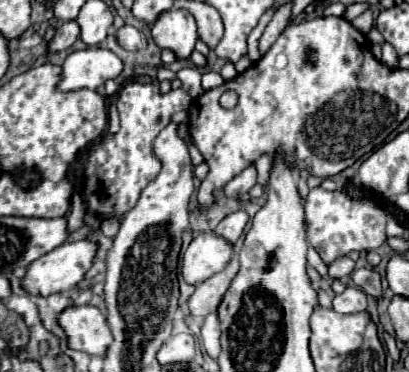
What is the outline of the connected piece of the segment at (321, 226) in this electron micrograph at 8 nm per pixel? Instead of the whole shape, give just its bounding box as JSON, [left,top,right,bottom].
[305,187,389,263]

